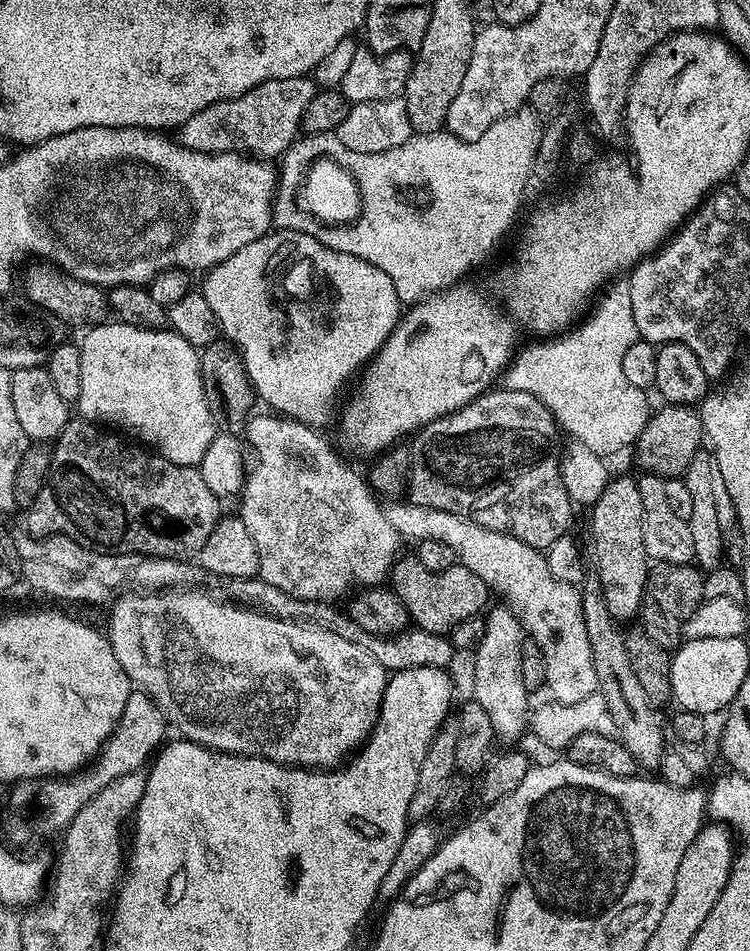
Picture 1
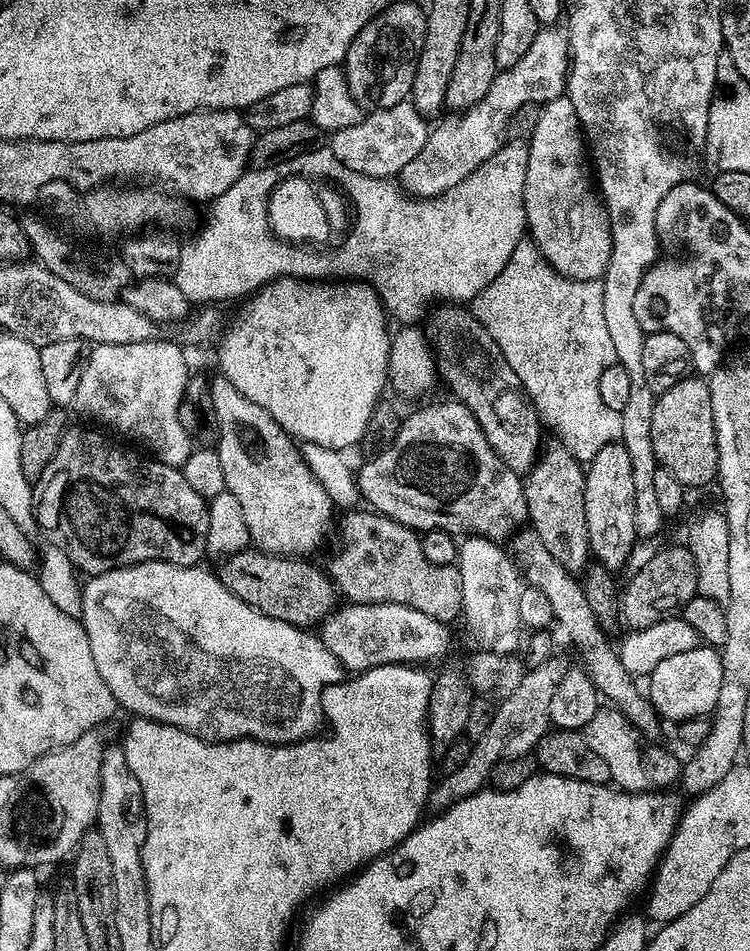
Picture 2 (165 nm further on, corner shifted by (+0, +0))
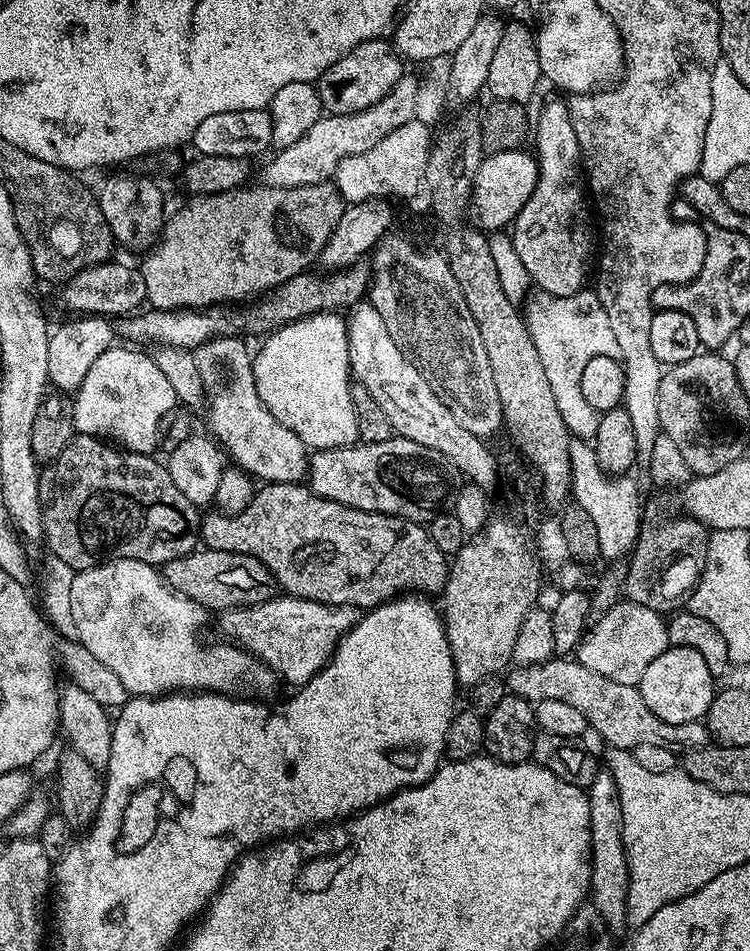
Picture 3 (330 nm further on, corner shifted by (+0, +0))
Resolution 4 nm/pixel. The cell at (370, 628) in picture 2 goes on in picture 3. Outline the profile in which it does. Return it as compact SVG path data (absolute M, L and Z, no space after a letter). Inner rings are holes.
M277 594L261 604L230 608L219 613L220 628L228 635L225 637L245 652L251 652L257 660L267 664L283 683L285 680L291 686L307 684L310 678L317 676L328 665L340 640L359 622L361 615L361 609L352 608L348 604L323 604L287 594Z

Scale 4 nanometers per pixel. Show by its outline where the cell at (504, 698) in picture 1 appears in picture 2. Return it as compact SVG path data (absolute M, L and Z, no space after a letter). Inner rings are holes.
M465 535L459 541L459 546L462 620L465 620L473 634L478 636L481 649L505 654L515 653L520 644L520 632L525 631L522 622L522 594L526 587L517 561L511 555L508 557L500 549L503 547L487 536Z

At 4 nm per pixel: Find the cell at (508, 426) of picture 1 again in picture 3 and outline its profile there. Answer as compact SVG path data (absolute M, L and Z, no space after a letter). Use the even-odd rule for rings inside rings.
M393 435L392 439L386 442L357 442L346 444L343 448L321 448L313 451L308 461L306 484L315 496L342 502L358 510L400 516L403 520L427 522L445 511L454 496L454 488L452 492L452 484L448 481L443 467L445 468L445 465L441 457L437 456L434 450L418 442L410 442L405 436Z

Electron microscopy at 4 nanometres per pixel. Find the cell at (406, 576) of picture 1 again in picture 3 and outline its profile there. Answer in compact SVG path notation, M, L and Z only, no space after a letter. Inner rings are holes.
M265 483L250 506L233 516L212 510L200 521L200 538L203 547L258 558L287 595L323 604L348 604L352 608L371 610L405 594L443 593L448 581L449 557L434 546L434 538L430 538L423 523L381 512L358 510L342 502L315 496L312 489L303 483Z

